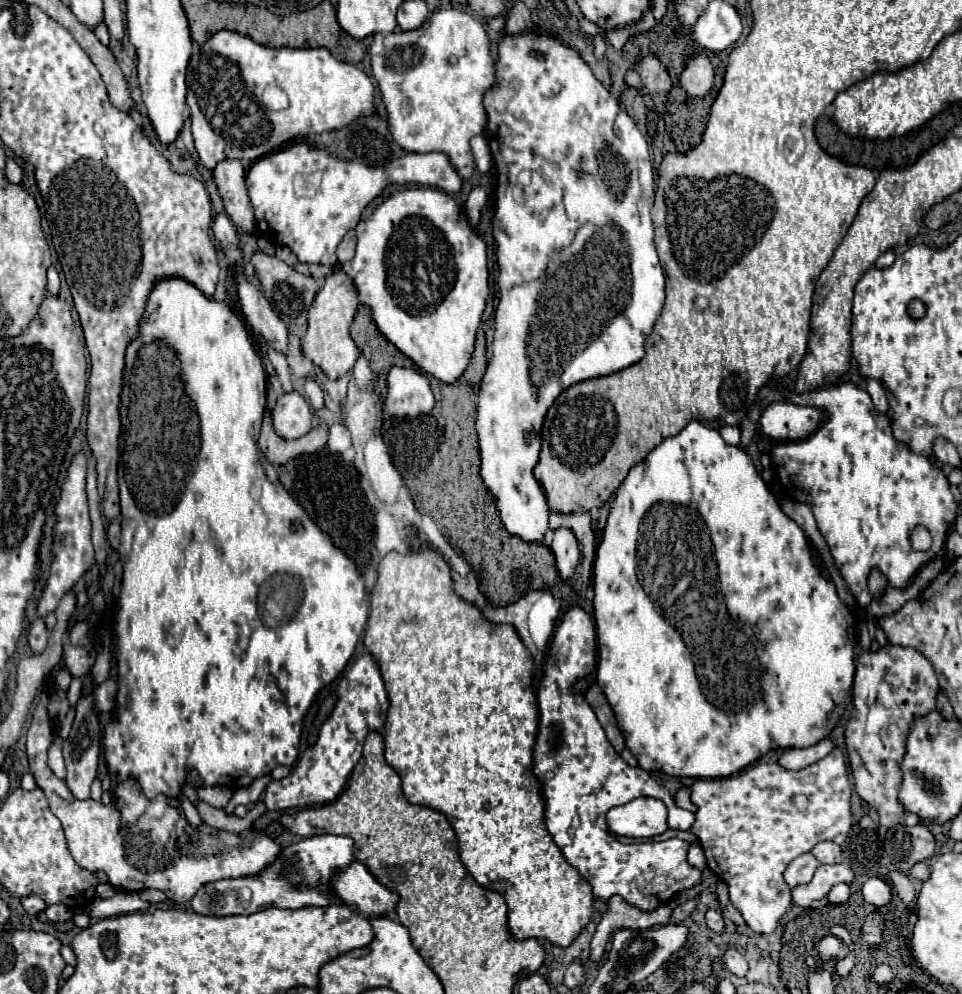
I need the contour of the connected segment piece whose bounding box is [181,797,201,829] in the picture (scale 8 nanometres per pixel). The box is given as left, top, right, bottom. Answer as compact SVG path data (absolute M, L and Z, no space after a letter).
M187 797L181 801L181 809L183 809L183 815L185 815L187 823L189 823L193 829L199 829L199 827L201 827L201 817L199 817L195 805L193 805Z

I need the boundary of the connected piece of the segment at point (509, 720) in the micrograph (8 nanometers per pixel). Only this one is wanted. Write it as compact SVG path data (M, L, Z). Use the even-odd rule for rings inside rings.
M421 549L421 551L409 551L409 553L397 553L391 551L387 553L381 563L379 563L379 579L377 585L371 593L371 607L369 607L369 619L367 619L367 629L363 637L365 651L375 657L379 671L383 675L385 689L389 693L389 713L385 721L385 761L389 767L393 767L401 781L403 781L403 795L407 797L409 803L421 805L435 809L443 813L453 827L457 841L459 841L459 857L465 869L475 877L475 881L485 887L485 889L495 889L499 891L509 907L509 933L513 939L523 941L523 939L547 939L549 943L557 947L569 947L573 939L581 933L581 929L589 923L591 913L593 913L593 893L587 881L581 879L581 875L565 861L557 845L553 843L545 821L543 821L543 799L539 793L539 785L533 777L533 743L535 743L535 733L537 733L537 699L535 691L531 685L531 669L533 669L533 659L525 645L521 643L519 635L511 625L493 625L485 621L479 613L477 607L465 603L459 595L453 593L453 583L451 583L451 573L449 565L443 561L443 557L433 551L433 549ZM503 877L505 885L497 885L495 879Z

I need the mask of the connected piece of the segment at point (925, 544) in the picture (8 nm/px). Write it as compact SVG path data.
M917 525L917 527L913 529L909 541L911 541L913 549L917 549L917 551L927 551L927 549L931 547L931 535L929 535L929 531L927 531L925 527L921 527L921 525Z

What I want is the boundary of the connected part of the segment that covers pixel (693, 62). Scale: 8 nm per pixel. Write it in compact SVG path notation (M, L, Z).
M693 53L681 71L679 83L693 97L707 95L713 85L713 65L703 53Z

